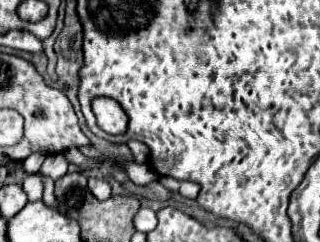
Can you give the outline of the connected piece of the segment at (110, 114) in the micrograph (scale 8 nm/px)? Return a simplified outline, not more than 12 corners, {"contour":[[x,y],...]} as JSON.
{"contour":[[113,98],[92,101],[97,124],[111,134],[127,130],[127,114]]}

